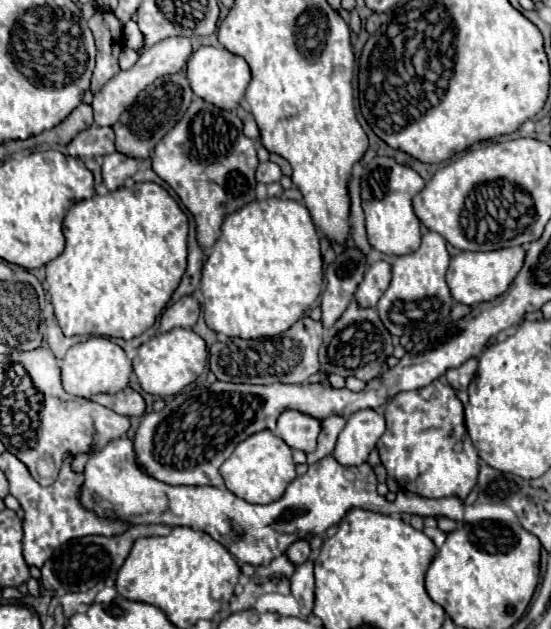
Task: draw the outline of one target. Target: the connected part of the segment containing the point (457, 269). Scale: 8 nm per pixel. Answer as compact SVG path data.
M522 246L502 248L494 252L460 252L450 260L446 274L452 298L466 306L498 298L500 294L504 294L504 290L508 290L512 278L516 278L516 274L520 272L520 266L524 266L524 254L526 250Z

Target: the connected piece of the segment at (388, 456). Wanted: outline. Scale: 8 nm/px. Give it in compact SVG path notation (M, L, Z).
M436 380L420 390L400 392L388 402L384 416L386 416L386 432L378 440L378 450L388 476L396 478L398 484L404 486L406 490L420 494L424 498L458 496L464 500L470 494L470 490L478 482L478 454L464 426L462 402L458 400L456 392L448 384Z

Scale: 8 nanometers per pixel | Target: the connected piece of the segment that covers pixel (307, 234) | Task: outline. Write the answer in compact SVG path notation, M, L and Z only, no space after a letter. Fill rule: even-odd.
M286 198L254 200L224 220L222 234L202 266L202 310L206 324L224 336L264 338L286 332L322 290L320 238L306 206Z

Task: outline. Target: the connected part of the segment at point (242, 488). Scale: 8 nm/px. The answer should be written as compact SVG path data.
M270 430L256 432L236 446L232 456L220 466L226 488L250 504L272 504L282 498L288 484L296 478L292 450Z

